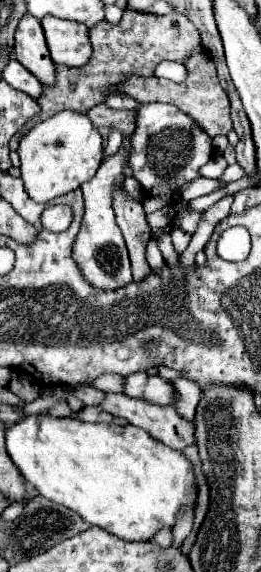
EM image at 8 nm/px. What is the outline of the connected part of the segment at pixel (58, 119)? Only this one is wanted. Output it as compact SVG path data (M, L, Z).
M60 111L36 123L20 139L18 155L22 161L22 181L28 195L38 203L46 203L54 197L78 189L84 181L96 175L102 161L102 137L86 115L74 111Z

